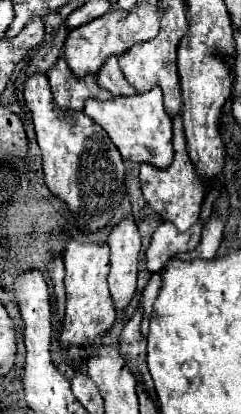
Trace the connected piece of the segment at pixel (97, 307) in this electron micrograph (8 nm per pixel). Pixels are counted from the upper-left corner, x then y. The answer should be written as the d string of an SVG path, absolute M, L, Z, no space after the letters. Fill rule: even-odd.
M69 238L65 254L65 290L67 308L63 320L63 342L83 346L91 344L99 334L109 330L117 318L117 310L107 286L109 274L109 246L107 242L75 242Z

